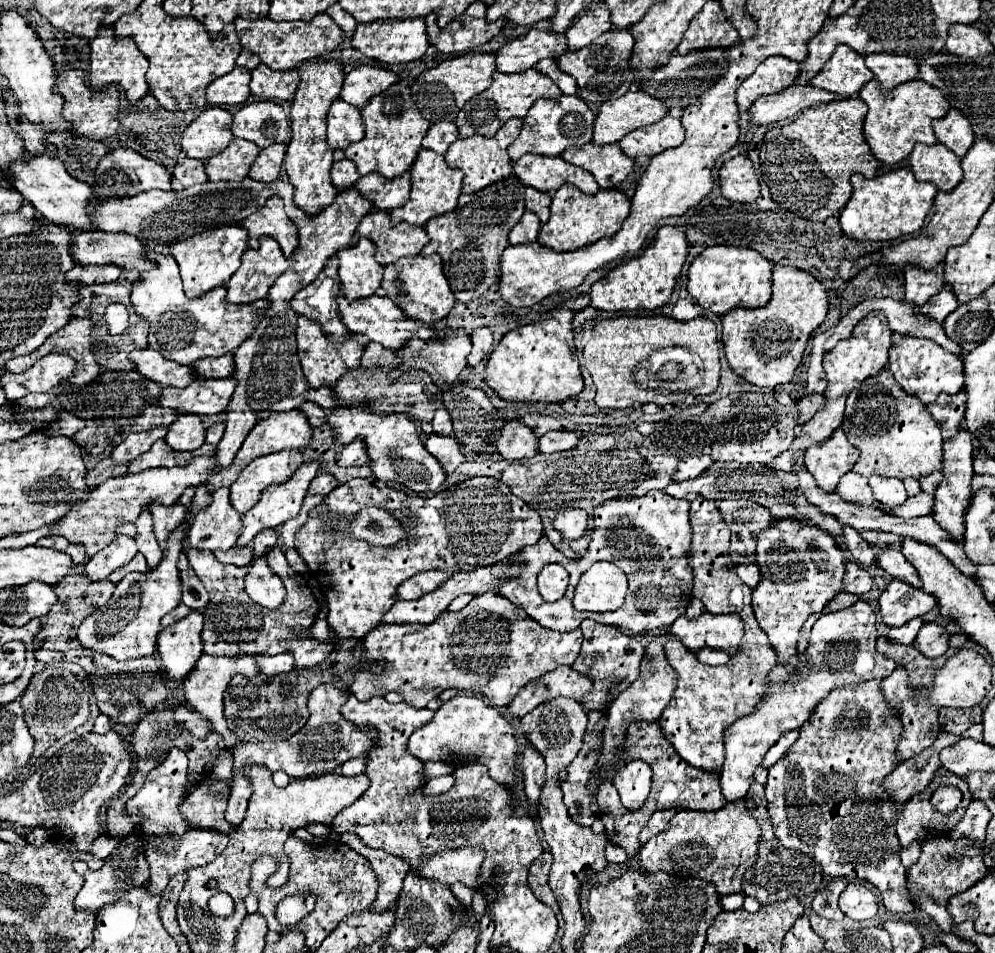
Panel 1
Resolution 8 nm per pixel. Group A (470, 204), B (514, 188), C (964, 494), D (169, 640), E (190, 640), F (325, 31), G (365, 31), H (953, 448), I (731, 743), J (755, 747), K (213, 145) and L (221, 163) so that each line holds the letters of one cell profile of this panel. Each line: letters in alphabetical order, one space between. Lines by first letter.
A B
C H
D E
F
G
I J
K
L

